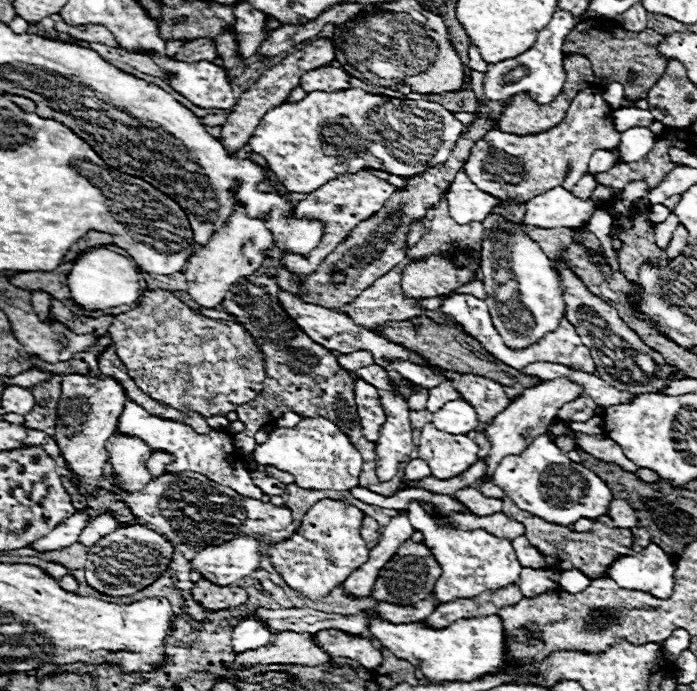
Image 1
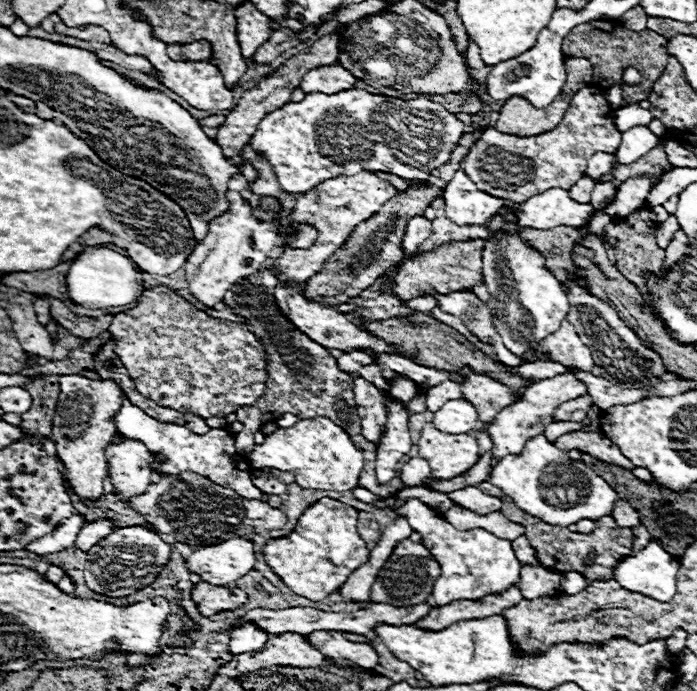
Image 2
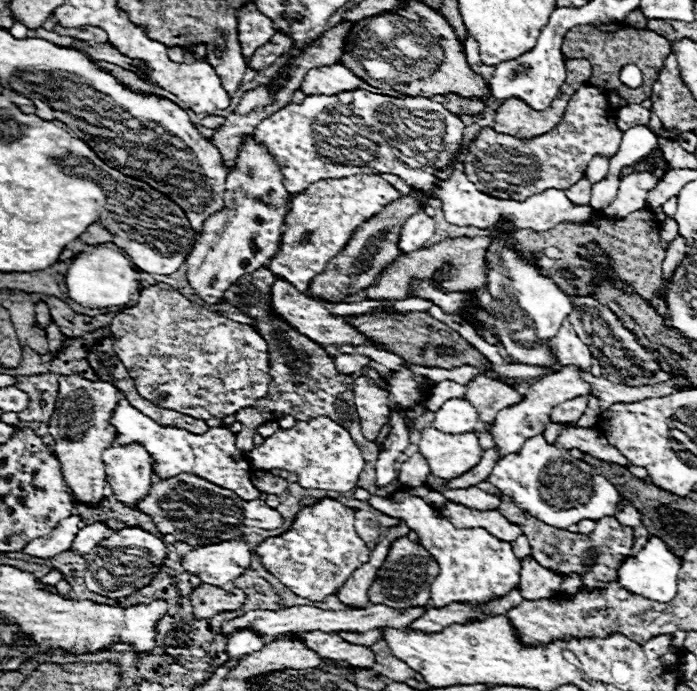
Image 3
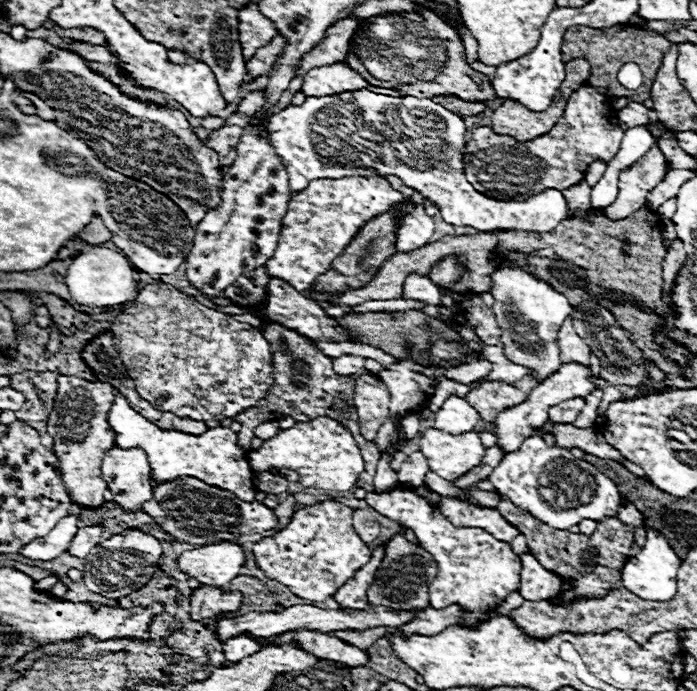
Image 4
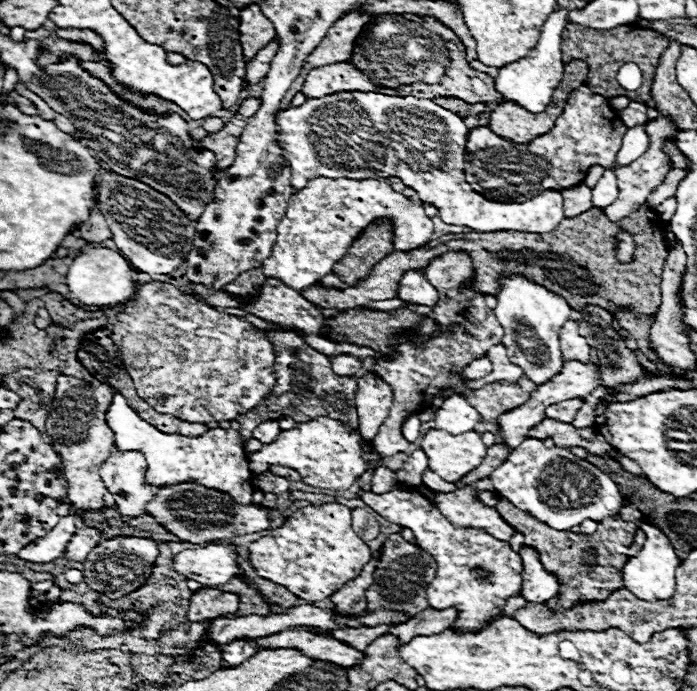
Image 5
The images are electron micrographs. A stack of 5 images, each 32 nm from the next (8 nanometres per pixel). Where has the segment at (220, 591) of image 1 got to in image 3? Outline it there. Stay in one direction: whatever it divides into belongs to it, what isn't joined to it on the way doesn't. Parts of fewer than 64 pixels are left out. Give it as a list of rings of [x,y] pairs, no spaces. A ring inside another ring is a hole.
[[[200,584],[192,590],[190,600],[194,606],[196,618],[210,618],[226,610],[238,610],[244,604],[246,594],[238,588],[236,588],[236,594],[232,594],[232,592],[226,592],[224,588]]]

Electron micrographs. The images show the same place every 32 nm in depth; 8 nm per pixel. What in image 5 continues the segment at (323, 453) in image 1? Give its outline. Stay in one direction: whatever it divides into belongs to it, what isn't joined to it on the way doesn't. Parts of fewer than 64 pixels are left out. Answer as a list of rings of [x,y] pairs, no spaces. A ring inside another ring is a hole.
[[[320,416],[310,422],[298,422],[290,430],[282,430],[280,438],[270,444],[264,444],[258,452],[248,454],[250,470],[260,474],[270,466],[286,466],[300,474],[300,480],[308,486],[330,488],[330,490],[348,490],[356,478],[366,472],[366,462],[362,460],[360,436],[352,432],[346,424]]]

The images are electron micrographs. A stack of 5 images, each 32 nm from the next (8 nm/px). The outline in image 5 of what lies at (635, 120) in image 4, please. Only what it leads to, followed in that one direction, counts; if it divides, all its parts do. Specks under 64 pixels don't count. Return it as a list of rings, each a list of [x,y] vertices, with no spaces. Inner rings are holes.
[[[630,102],[628,108],[620,110],[618,112],[618,118],[624,122],[624,126],[632,128],[632,126],[640,126],[640,124],[646,124],[648,122],[648,116],[646,116],[646,106],[642,102]]]

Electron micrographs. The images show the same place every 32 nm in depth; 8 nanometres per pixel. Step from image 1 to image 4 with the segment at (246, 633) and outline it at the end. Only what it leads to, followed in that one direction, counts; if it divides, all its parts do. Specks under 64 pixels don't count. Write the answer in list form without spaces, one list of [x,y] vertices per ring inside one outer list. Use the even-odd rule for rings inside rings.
[[[238,634],[236,638],[230,638],[224,644],[224,654],[228,662],[240,662],[242,658],[258,652],[262,648],[258,638],[252,638],[250,634]]]

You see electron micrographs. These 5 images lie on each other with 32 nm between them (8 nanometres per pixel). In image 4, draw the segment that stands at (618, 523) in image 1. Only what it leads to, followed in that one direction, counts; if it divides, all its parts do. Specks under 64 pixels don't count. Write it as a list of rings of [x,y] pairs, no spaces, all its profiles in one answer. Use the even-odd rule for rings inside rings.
[[[622,502],[620,504],[620,510],[616,512],[616,518],[620,522],[626,522],[626,524],[632,524],[632,526],[642,526],[642,514],[630,504],[630,502]]]

